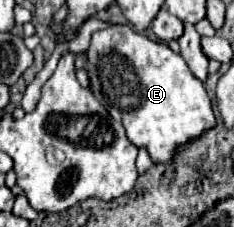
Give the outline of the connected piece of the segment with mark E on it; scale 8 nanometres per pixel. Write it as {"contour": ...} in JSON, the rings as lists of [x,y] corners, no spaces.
{"contour":[[[113,24],[93,34],[91,46],[87,50],[87,74],[91,78],[93,96],[109,110],[113,120],[125,126],[127,138],[135,146],[147,148],[155,164],[173,162],[181,146],[201,138],[207,130],[215,128],[217,124],[211,98],[205,92],[205,84],[191,74],[185,60],[179,54],[175,54],[167,44],[153,42],[145,34],[135,32],[131,26]]]}

